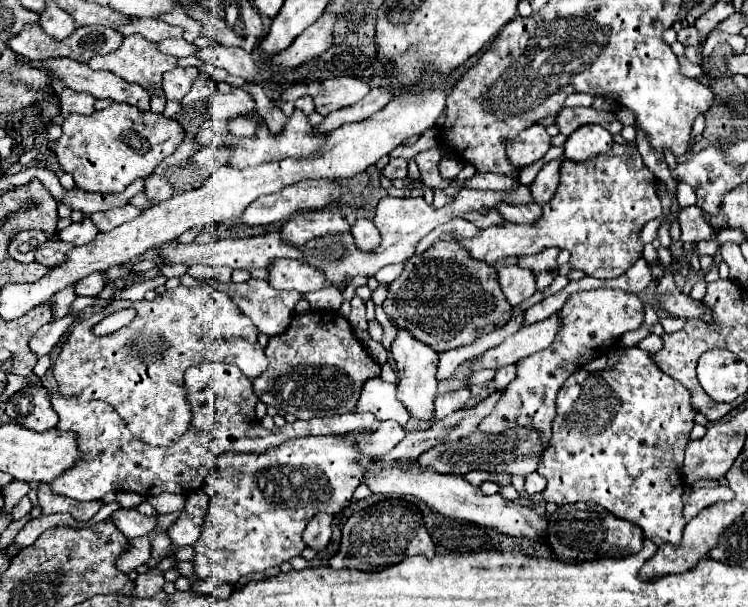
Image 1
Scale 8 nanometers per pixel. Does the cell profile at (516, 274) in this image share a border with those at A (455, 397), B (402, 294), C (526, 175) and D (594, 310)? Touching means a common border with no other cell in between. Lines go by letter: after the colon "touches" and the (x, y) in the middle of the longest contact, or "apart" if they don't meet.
A: apart
B: touches (501, 288)
C: apart
D: apart

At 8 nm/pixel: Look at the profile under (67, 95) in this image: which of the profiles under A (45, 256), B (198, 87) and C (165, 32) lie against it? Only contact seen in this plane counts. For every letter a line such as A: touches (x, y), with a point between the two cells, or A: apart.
A: apart
B: apart
C: apart

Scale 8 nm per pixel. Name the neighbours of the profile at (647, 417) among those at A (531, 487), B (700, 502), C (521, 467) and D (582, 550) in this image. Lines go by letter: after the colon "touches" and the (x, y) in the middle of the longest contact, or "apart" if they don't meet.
A: touches (544, 478)
B: touches (682, 514)
C: touches (539, 462)
D: touches (609, 511)

